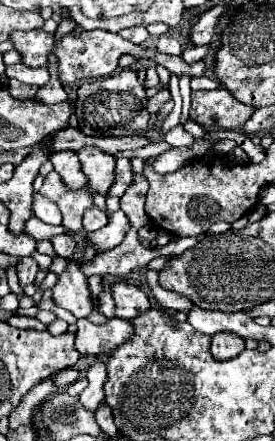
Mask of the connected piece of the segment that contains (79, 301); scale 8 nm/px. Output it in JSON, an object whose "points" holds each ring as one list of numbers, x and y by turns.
{"points":[[69,261,67,269,57,277,53,291,53,301,57,307,63,307,71,311,77,319,87,317,91,313,91,299,89,299,89,287,87,277,81,273,79,265,75,261]]}

